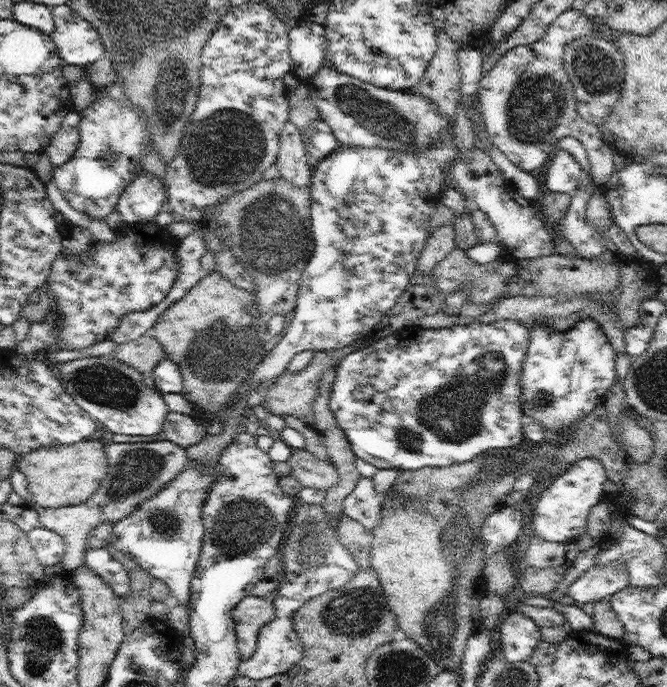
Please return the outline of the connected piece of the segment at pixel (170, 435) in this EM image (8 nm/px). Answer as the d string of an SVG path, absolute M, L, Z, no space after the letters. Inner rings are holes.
M169 412L164 419L164 436L166 440L183 446L188 450L192 445L202 442L206 436L206 426L197 417Z

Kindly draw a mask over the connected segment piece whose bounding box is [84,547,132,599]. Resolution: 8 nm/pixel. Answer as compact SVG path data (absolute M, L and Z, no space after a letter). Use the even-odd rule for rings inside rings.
M90 548L85 550L85 561L92 570L96 571L96 575L104 580L108 587L112 588L114 594L125 599L130 593L130 584L132 579L124 566L114 560L109 550L105 548Z

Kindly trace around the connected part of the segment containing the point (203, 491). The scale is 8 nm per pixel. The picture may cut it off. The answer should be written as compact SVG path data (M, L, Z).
M189 459L186 470L158 494L145 500L134 512L112 527L109 546L130 554L132 559L156 579L170 587L178 605L188 609L190 584L204 542L202 507L217 479L217 464L197 464Z

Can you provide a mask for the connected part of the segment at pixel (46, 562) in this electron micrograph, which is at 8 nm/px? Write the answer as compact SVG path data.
M40 526L28 531L27 537L40 565L44 567L54 566L64 558L66 545L57 532Z

